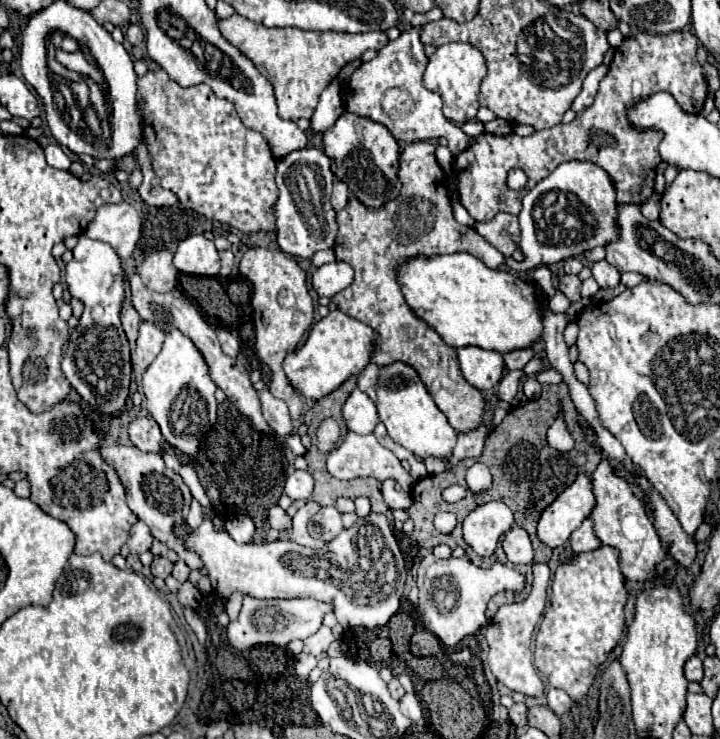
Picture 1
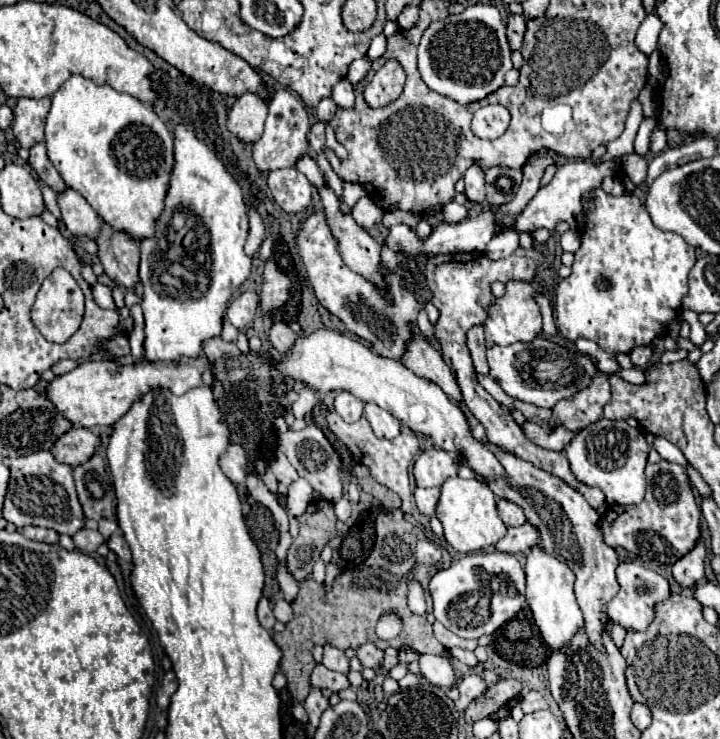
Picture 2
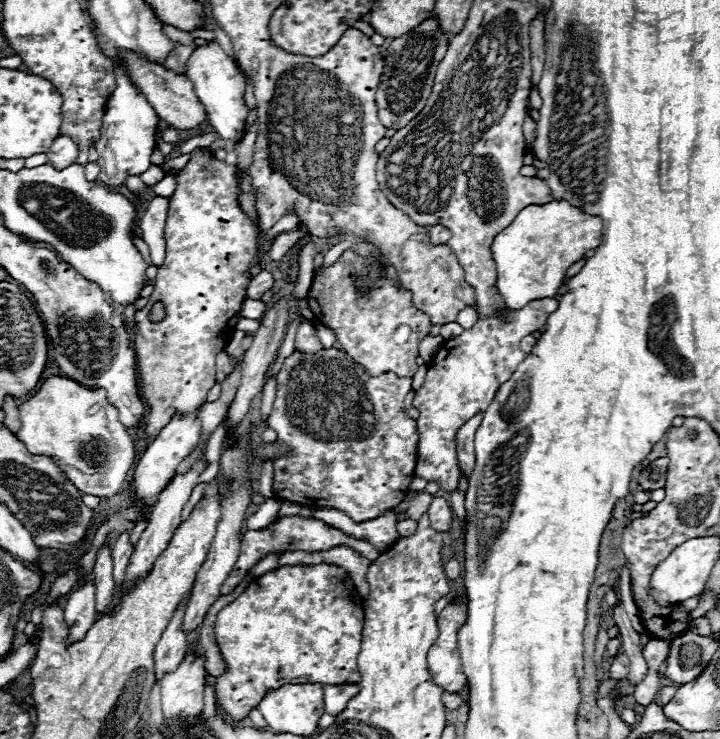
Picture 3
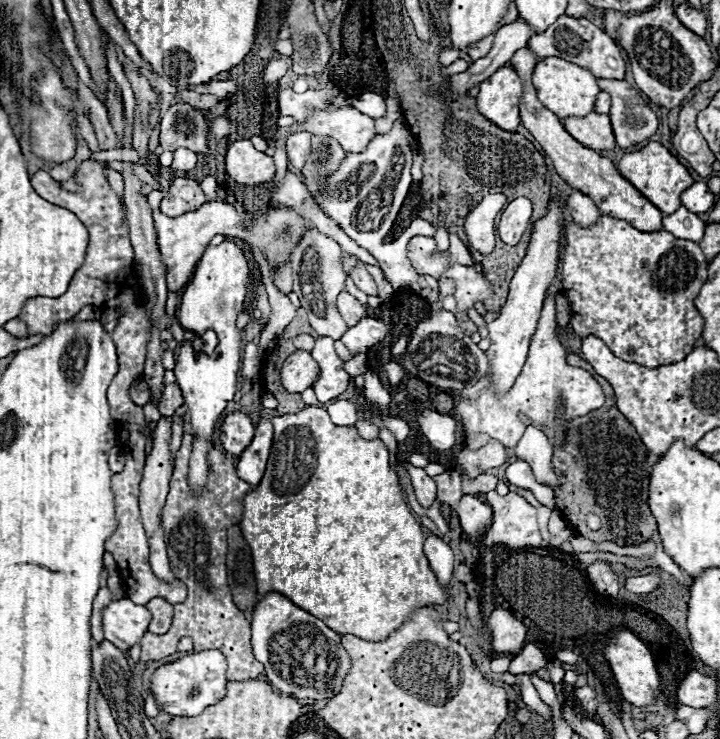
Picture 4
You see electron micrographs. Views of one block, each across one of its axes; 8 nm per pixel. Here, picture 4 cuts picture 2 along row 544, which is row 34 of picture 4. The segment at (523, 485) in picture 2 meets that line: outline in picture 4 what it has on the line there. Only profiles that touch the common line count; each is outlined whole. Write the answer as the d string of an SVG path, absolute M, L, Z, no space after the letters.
M564 14L544 34L532 36L528 40L528 46L540 58L548 58L548 56L564 58L568 62L574 62L574 64L580 64L580 66L592 70L598 78L624 80L624 74L626 74L626 60L624 60L624 54L618 48L618 44L602 28L594 26L586 18L570 18Z

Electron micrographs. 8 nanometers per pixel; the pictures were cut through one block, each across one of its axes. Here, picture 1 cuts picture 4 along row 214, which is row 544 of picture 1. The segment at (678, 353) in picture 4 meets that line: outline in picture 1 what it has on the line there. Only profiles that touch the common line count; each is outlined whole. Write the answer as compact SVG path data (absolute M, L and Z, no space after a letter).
M602 544L596 550L572 554L566 562L558 564L550 606L544 612L534 650L534 664L552 688L564 690L576 702L588 694L600 666L624 638L626 602L628 590L620 570L620 552L614 546Z

